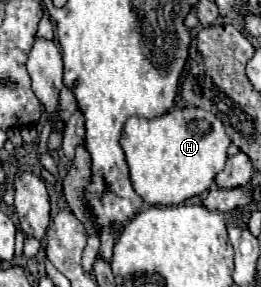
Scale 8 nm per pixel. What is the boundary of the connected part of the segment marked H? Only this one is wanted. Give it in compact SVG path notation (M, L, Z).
M180 108L152 120L132 116L124 126L120 144L136 194L152 206L172 206L200 196L210 188L214 176L226 164L230 138L226 136L224 124L212 112Z

